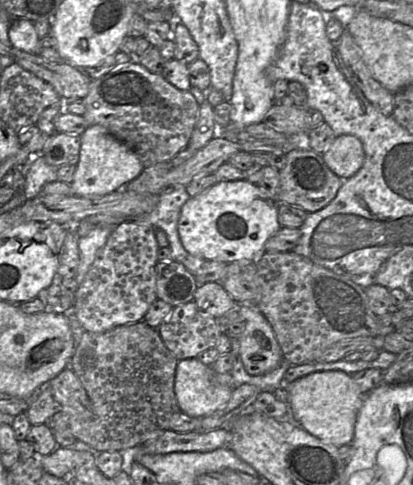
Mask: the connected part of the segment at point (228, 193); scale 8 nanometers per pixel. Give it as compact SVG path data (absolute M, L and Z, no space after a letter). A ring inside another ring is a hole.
M245 179L217 182L184 203L177 226L179 238L188 253L207 261L226 264L256 261L257 255L265 252L263 249L266 241L281 228L277 207L276 197L267 197L256 185Z

